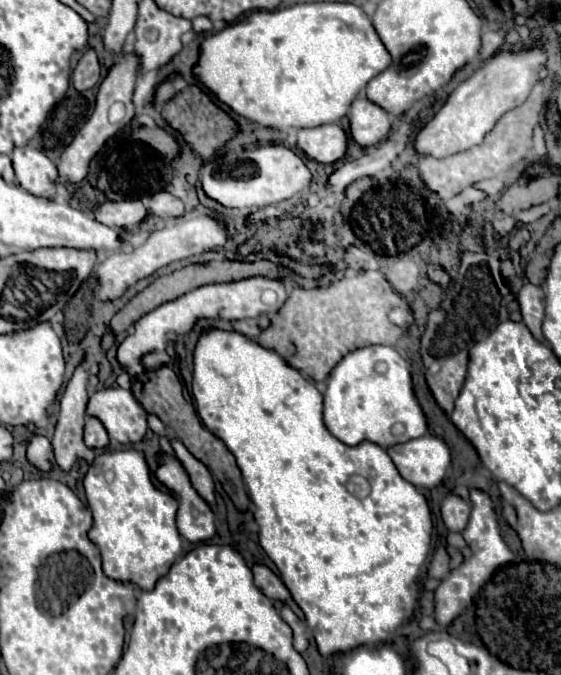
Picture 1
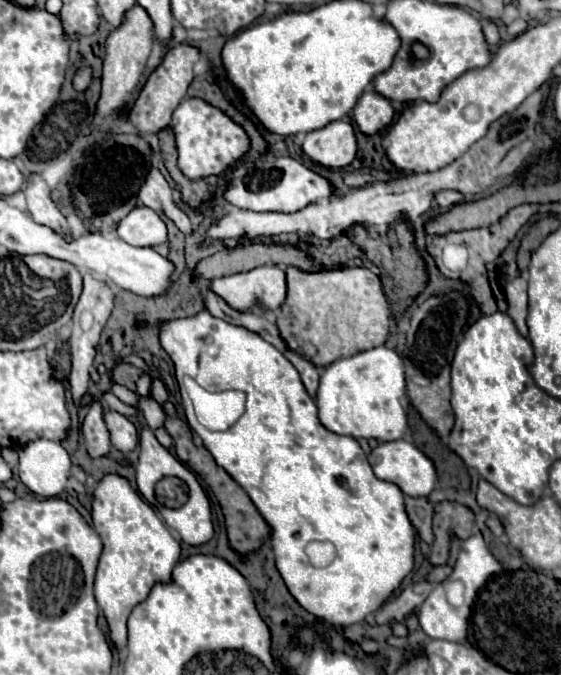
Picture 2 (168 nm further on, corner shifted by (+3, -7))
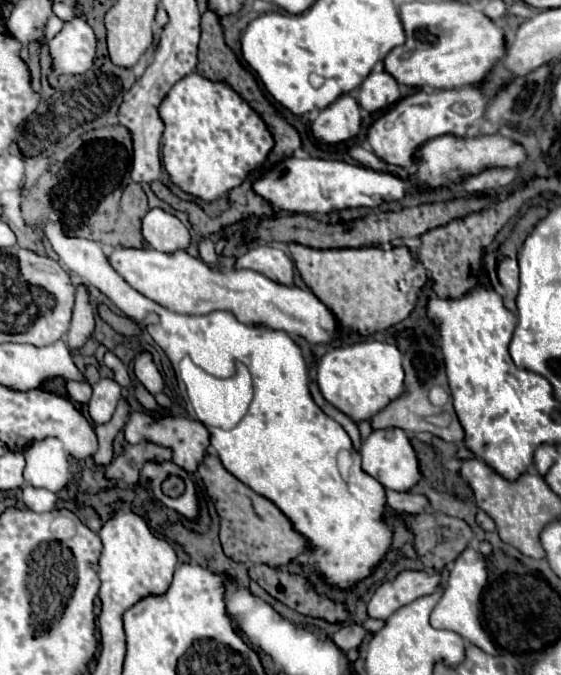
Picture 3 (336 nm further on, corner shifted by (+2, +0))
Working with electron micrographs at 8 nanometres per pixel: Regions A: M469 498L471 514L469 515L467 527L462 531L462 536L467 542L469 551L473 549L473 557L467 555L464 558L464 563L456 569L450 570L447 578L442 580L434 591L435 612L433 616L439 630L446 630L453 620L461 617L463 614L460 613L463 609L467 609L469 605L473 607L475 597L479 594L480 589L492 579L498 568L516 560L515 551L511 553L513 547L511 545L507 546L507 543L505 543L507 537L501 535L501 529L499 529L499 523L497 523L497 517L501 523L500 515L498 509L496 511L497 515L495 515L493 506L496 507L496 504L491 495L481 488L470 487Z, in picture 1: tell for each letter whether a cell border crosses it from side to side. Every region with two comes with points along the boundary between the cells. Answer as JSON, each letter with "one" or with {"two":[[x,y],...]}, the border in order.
{"A":"one"}

